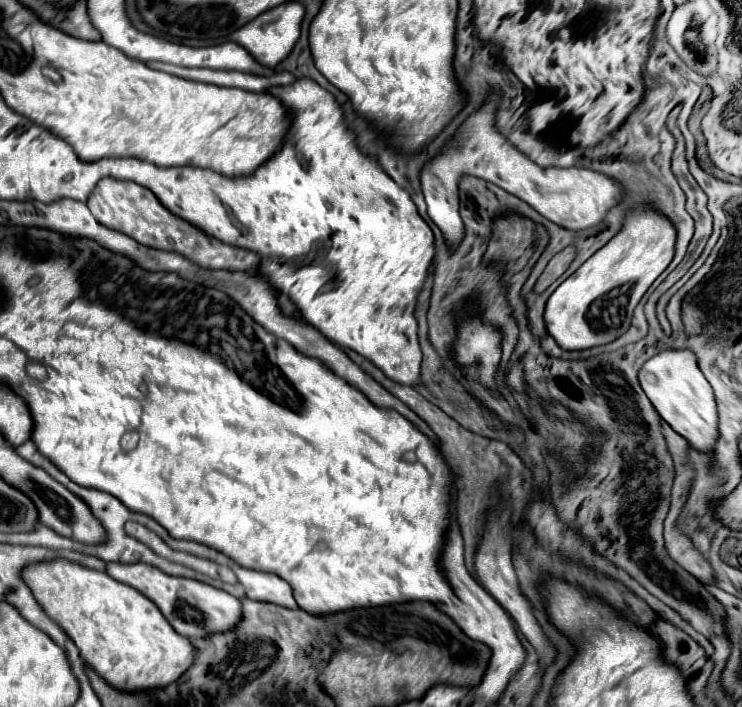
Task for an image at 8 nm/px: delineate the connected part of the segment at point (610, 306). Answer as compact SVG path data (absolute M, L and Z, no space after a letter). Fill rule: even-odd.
M634 210L626 218L622 232L586 260L548 298L544 310L546 332L564 350L588 350L614 342L630 328L640 298L670 264L674 242L674 226L664 216L654 210Z

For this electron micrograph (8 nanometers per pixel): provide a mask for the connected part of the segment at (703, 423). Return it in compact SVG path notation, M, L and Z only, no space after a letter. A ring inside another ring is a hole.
M664 350L642 366L638 380L640 380L644 394L648 396L648 400L660 414L660 418L676 434L680 434L692 450L704 456L710 456L720 436L718 434L718 412L716 412L712 386L700 372L696 364L696 356L688 350Z

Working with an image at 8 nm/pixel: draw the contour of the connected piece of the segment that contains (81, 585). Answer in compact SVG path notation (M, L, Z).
M56 558L30 562L22 570L22 580L50 620L76 642L82 660L116 688L146 690L166 686L192 664L192 644L166 622L156 604L106 572Z

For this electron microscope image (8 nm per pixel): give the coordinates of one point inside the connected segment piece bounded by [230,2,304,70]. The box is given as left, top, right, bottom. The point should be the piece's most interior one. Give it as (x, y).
(269, 39)

